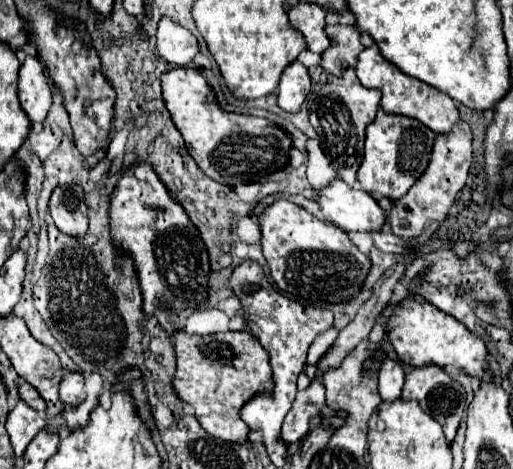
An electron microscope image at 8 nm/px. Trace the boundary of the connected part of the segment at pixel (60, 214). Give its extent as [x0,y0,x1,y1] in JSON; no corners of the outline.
[48,183,88,237]

